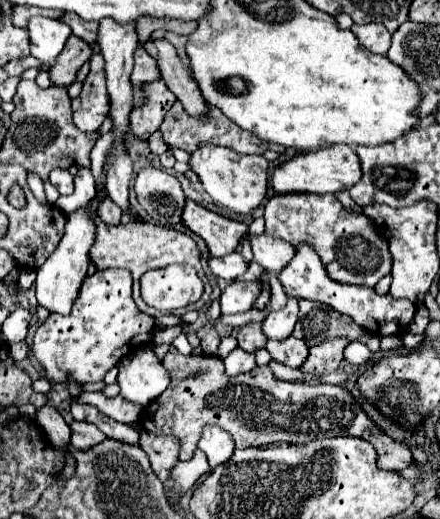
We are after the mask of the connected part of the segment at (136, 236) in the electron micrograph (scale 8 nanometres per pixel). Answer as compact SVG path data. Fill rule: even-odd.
M98 219L98 231L96 231L96 243L90 249L90 259L96 263L98 269L106 269L106 267L122 267L122 269L130 269L132 277L134 277L134 301L138 308L150 316L156 317L166 313L159 312L147 305L140 296L140 277L148 271L148 269L160 269L172 263L190 263L196 267L196 271L200 273L202 281L204 281L204 295L198 303L194 303L190 309L202 309L206 305L206 301L212 295L212 285L208 281L208 277L204 275L204 269L200 265L200 251L196 241L188 235L182 233L174 227L162 227L162 225L152 225L146 221L136 221L130 225L116 225L116 227L108 227L106 223L102 223Z

